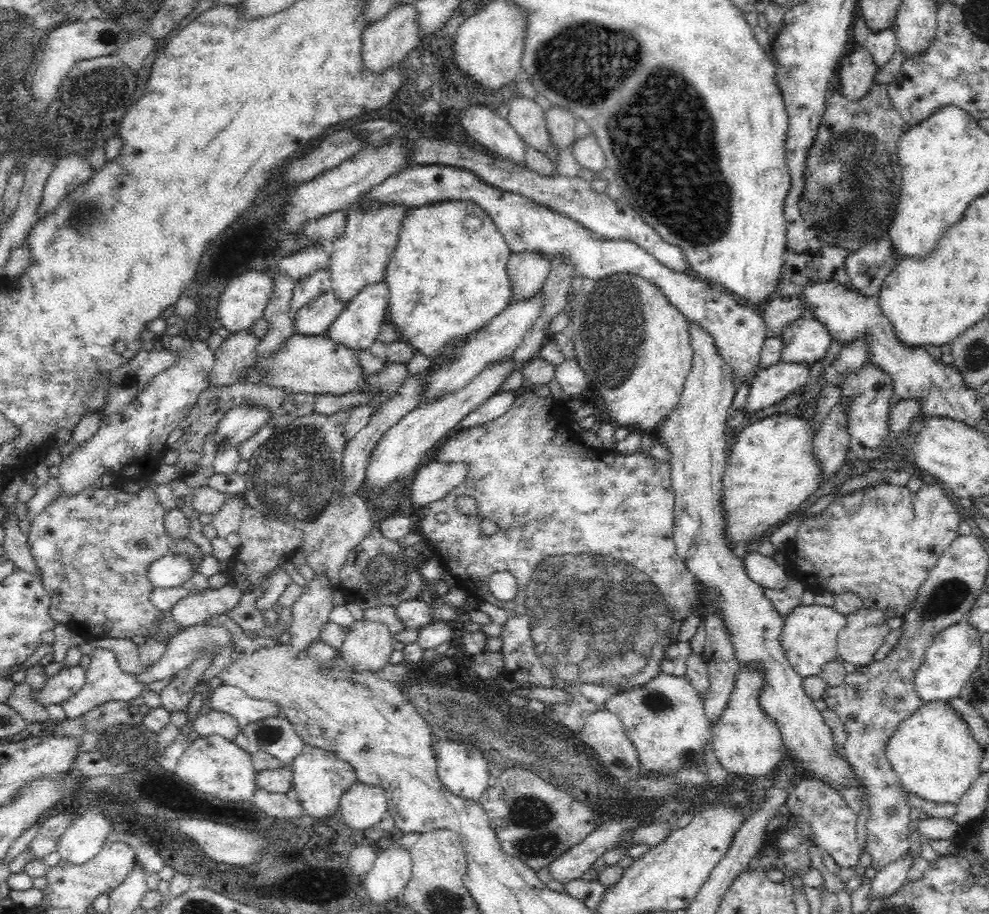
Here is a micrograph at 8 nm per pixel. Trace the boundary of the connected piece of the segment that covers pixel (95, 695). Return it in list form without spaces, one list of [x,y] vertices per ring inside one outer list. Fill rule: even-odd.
[[[96,648],[90,658],[91,662],[84,672],[84,686],[72,698],[68,698],[61,704],[67,714],[67,718],[78,718],[78,716],[86,714],[91,708],[98,706],[98,704],[108,703],[112,700],[132,701],[144,691],[152,691],[152,693],[159,695],[161,690],[172,680],[172,677],[168,677],[164,680],[146,684],[138,680],[136,675],[121,670],[115,653],[106,648]]]

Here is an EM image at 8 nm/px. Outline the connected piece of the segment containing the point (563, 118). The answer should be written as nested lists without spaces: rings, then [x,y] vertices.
[[[552,107],[545,113],[546,131],[550,147],[559,153],[576,140],[576,116],[558,107]]]

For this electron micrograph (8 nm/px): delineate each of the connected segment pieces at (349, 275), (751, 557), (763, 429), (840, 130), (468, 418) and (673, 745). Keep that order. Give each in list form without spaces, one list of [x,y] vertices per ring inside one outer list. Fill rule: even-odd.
[[[405,204],[347,209],[347,225],[344,234],[333,242],[328,266],[336,298],[349,303],[364,287],[385,280],[387,264],[396,248],[401,224],[412,209],[415,207]]]
[[[758,551],[749,552],[742,555],[743,568],[746,575],[763,590],[784,589],[787,581],[785,568],[777,564],[771,556],[763,556]]]
[[[772,416],[758,424],[750,424],[734,444],[732,454],[727,458],[723,482],[723,508],[726,510],[726,536],[732,548],[744,546],[748,540],[756,540],[778,522],[787,522],[803,502],[812,496],[824,482],[823,472],[813,455],[814,422],[802,416]]]
[[[875,83],[870,91],[866,95],[860,98],[861,100],[852,101],[848,98],[845,98],[841,94],[840,88],[835,90],[830,90],[826,97],[826,110],[822,118],[822,124],[818,129],[815,141],[813,145],[809,148],[808,158],[805,162],[805,173],[804,179],[806,180],[806,188],[804,189],[804,200],[802,206],[806,204],[808,210],[802,210],[802,216],[808,224],[808,230],[814,232],[817,237],[821,240],[823,244],[840,247],[846,249],[846,258],[844,258],[844,269],[848,273],[848,278],[852,283],[853,288],[866,296],[875,296],[877,297],[878,293],[881,291],[881,286],[884,284],[886,277],[893,271],[893,268],[896,266],[897,261],[899,260],[890,239],[887,238],[888,226],[892,222],[892,216],[896,212],[895,206],[898,204],[898,199],[901,194],[901,179],[902,175],[900,174],[900,167],[898,164],[897,157],[897,144],[900,140],[900,137],[908,132],[910,126],[906,121],[903,120],[903,117],[894,109],[892,102],[887,91],[888,86],[882,83]]]
[[[508,390],[496,396],[491,396],[480,404],[476,410],[470,411],[454,428],[448,432],[448,436],[454,436],[462,428],[472,428],[474,426],[486,424],[495,418],[500,418],[509,408],[512,408],[516,398],[516,391]]]
[[[660,672],[642,686],[632,686],[624,691],[617,691],[610,699],[604,700],[604,707],[613,712],[623,723],[627,737],[632,741],[640,766],[652,772],[664,774],[680,772],[681,768],[704,765],[706,747],[710,745],[713,723],[705,715],[702,696],[693,688],[691,678]]]

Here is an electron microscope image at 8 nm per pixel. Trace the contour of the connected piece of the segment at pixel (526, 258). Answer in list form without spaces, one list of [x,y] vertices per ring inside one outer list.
[[[511,252],[507,262],[507,273],[513,286],[511,302],[528,300],[540,290],[548,278],[551,261],[538,252]]]

